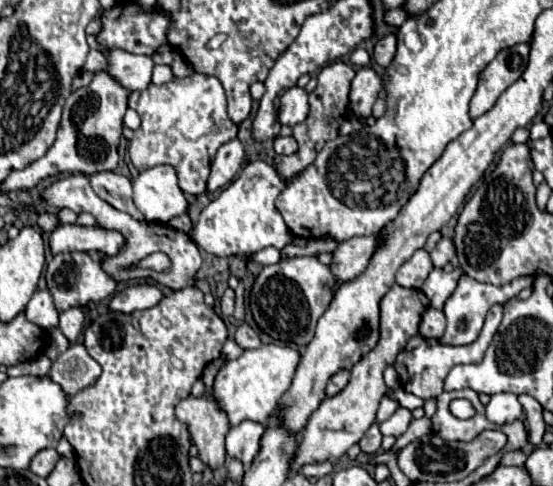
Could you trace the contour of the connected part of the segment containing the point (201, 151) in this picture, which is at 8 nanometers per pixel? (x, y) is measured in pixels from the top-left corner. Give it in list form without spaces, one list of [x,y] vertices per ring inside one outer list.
[[[193,73],[185,79],[173,77],[161,87],[151,83],[145,91],[131,93],[129,107],[141,117],[141,127],[135,131],[129,145],[129,157],[135,169],[141,173],[155,165],[171,165],[177,171],[183,193],[203,195],[215,151],[237,135],[237,125],[227,117],[221,81],[217,77]]]

